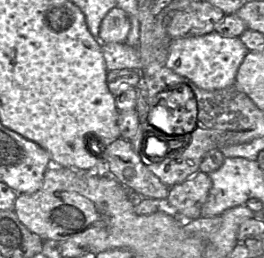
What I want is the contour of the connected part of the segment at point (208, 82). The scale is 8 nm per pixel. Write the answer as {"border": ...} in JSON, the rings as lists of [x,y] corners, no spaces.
{"border":[[[212,31],[202,36],[171,40],[165,66],[201,89],[218,90],[235,83],[237,71],[247,52],[239,37],[223,37]]]}

